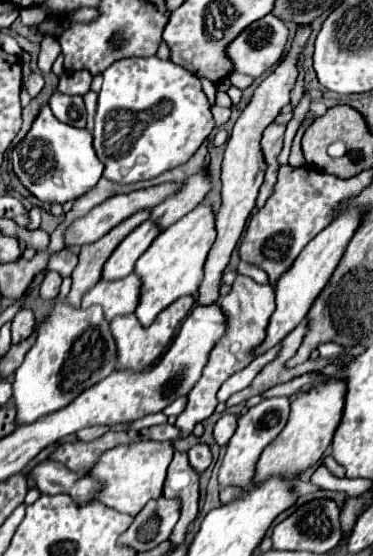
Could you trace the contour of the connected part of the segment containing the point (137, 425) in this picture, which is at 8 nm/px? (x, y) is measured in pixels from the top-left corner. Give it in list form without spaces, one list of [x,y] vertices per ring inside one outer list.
[[[162,412],[156,414],[149,414],[137,421],[134,421],[130,424],[131,429],[141,430],[143,428],[147,428],[154,425],[160,425],[163,423],[167,423],[168,417],[165,416]]]

